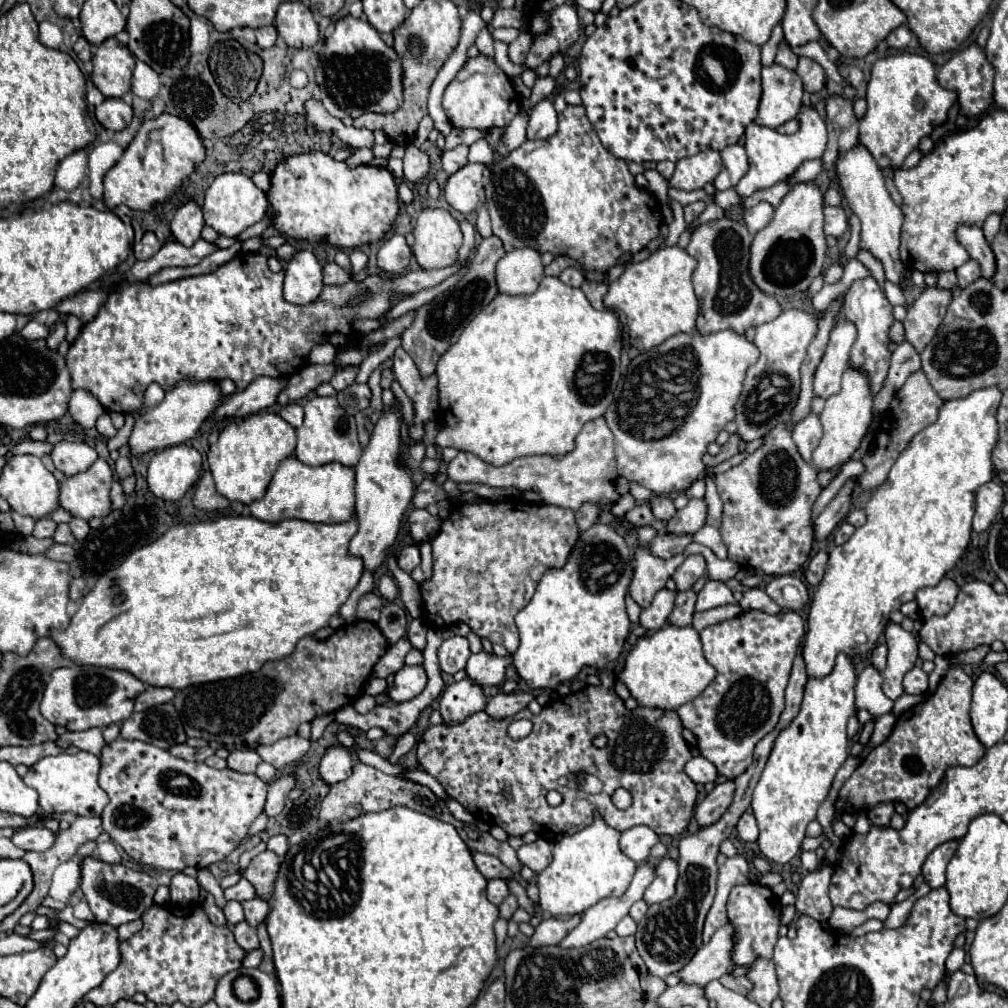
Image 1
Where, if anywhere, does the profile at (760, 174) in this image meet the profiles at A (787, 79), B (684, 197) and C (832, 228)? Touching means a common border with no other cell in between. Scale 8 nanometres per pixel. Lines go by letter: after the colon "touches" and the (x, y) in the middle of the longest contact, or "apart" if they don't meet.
A: touches (764, 125)
B: apart
C: apart

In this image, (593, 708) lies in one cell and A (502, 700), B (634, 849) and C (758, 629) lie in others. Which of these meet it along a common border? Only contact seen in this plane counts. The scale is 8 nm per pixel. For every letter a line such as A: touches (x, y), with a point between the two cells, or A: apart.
A: touches (504, 716)
B: touches (642, 825)
C: touches (680, 718)

